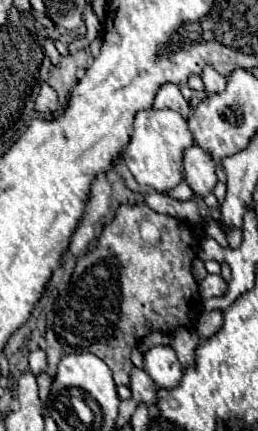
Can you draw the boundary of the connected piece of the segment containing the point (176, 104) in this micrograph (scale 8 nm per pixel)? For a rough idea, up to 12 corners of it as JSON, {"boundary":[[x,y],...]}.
{"boundary":[[162,85],[154,109],[174,109],[184,117],[190,107],[178,85]]}

